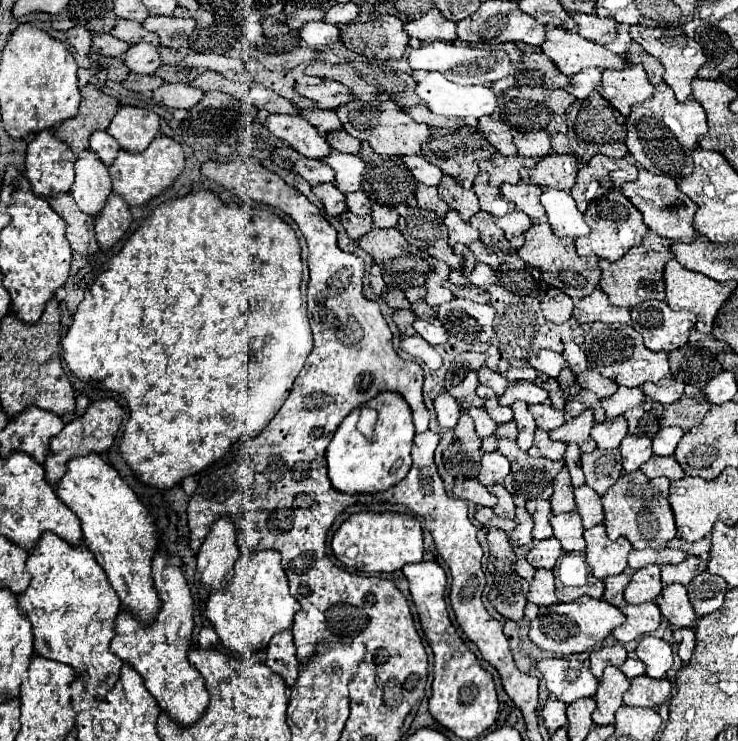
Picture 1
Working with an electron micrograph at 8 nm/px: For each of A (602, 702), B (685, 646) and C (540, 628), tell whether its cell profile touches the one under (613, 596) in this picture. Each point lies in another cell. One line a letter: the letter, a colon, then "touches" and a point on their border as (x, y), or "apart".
A: apart
B: apart
C: touches (610, 603)

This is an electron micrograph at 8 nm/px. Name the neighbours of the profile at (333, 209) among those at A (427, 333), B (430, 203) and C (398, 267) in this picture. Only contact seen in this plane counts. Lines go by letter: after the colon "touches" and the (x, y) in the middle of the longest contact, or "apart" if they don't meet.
A: apart
B: apart
C: apart

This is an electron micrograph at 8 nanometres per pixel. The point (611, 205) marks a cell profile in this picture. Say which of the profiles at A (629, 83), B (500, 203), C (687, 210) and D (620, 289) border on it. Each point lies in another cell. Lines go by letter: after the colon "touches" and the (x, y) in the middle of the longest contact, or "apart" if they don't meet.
A: apart
B: apart
C: touches (635, 207)
D: touches (624, 253)

